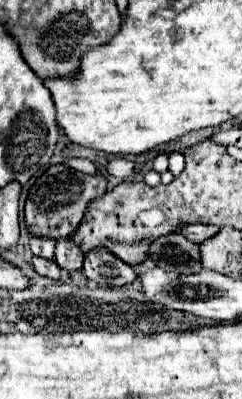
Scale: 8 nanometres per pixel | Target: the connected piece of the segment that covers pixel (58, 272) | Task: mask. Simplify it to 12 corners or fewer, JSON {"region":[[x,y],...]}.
{"region":[[32,256],[32,266],[38,274],[60,278],[62,268],[56,260]]}

